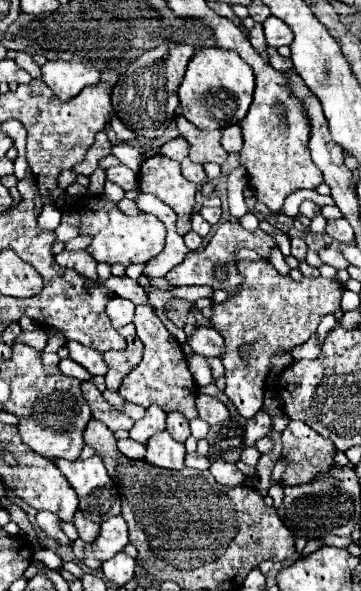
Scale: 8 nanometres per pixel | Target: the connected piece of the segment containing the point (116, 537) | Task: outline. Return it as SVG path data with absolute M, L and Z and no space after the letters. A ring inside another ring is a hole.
M114 516L102 522L100 536L94 542L82 542L80 538L72 542L74 556L92 570L98 570L102 562L122 552L128 544L128 526L122 516Z

